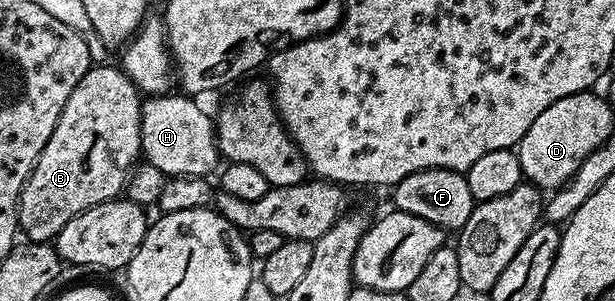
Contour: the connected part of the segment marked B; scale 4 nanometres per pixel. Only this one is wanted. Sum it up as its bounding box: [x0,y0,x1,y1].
[18,64,142,242]

